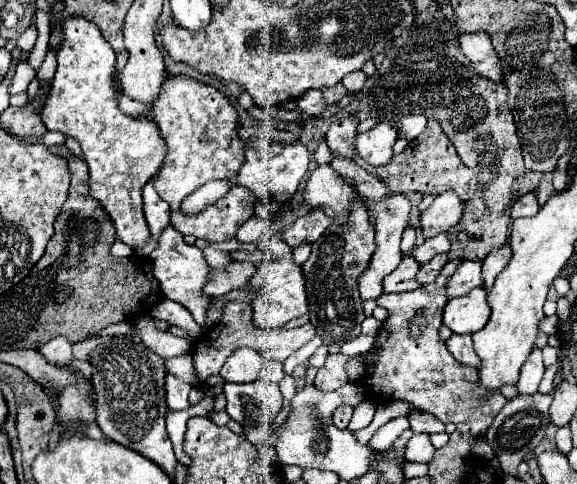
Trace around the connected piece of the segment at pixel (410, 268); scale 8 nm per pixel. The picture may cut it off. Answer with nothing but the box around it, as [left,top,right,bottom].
[382,256,420,294]

